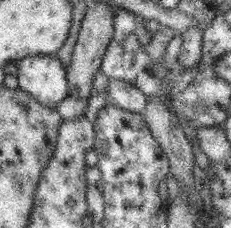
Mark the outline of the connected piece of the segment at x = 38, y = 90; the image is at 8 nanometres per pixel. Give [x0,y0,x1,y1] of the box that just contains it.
[16,55,69,107]

